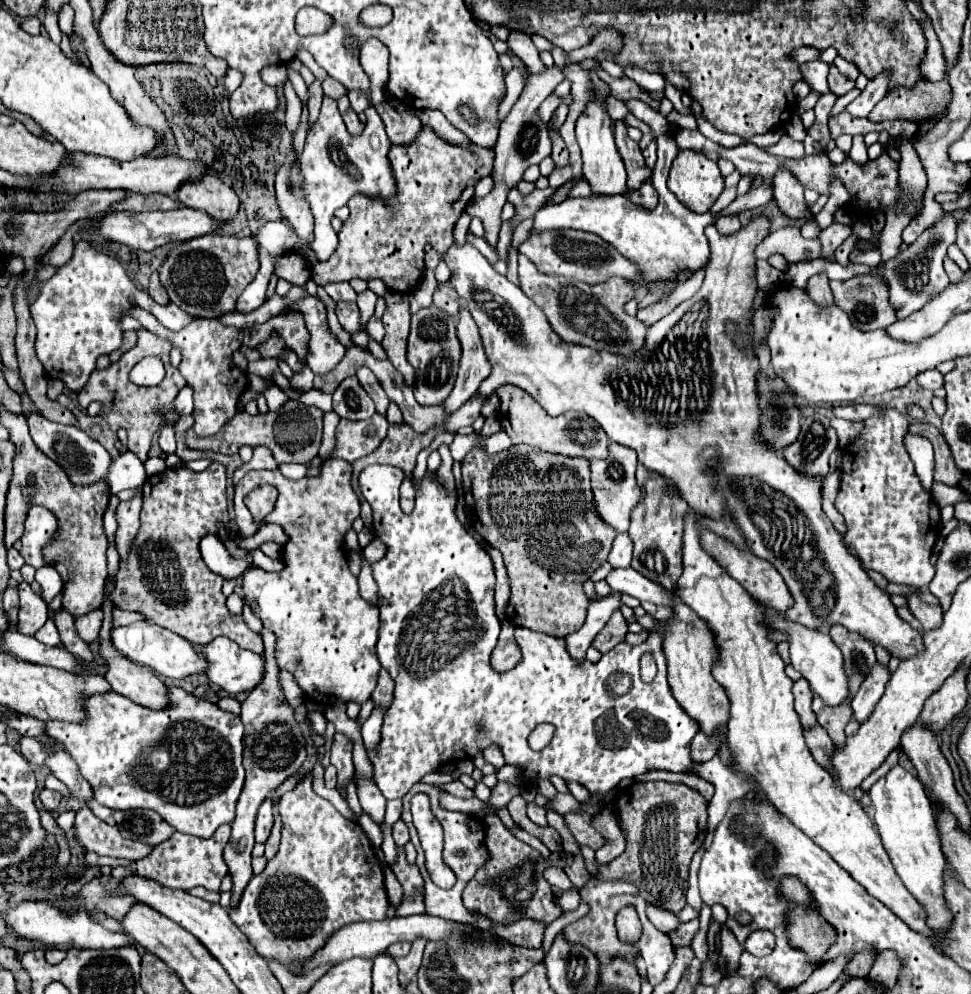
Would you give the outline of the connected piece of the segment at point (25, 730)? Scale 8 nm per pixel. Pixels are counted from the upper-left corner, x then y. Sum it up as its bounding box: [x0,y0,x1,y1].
[8,717,48,741]

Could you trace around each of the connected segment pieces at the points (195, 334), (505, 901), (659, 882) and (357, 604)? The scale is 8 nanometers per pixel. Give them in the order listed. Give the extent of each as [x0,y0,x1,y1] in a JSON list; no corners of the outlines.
[[128,309,248,437],[464,815,566,923],[596,781,708,913],[234,459,380,705]]

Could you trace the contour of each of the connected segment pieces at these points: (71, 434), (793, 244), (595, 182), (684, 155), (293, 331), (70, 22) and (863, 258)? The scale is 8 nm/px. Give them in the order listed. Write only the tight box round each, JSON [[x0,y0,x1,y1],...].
[[26,413,112,485],[754,227,820,263],[576,69,626,195],[668,149,724,213],[272,309,308,363],[58,5,74,35],[850,249,880,267]]

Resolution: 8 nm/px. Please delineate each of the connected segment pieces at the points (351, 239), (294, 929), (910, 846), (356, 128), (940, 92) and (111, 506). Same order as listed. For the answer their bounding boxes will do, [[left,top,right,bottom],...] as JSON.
[[312,125,492,293],[228,773,390,965],[870,765,952,955],[344,109,364,135],[870,81,952,121],[104,495,120,545]]

